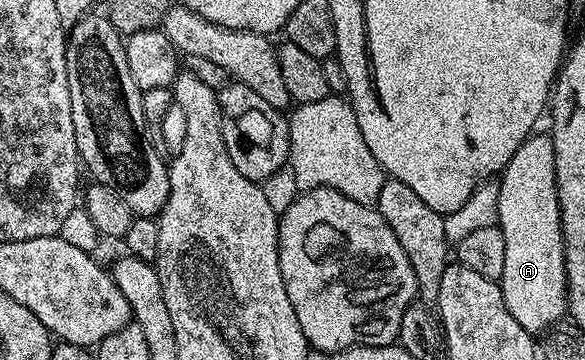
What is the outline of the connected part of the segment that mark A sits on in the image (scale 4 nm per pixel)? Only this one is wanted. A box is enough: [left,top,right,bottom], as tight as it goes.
[496,134,568,337]

